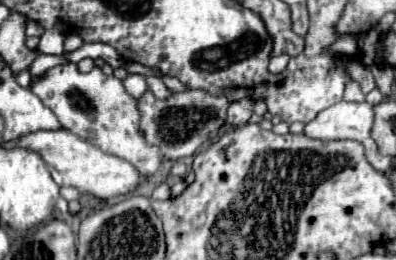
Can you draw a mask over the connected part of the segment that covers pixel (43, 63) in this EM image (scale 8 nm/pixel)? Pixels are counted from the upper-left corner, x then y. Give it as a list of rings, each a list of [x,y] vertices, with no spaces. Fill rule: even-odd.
[[[39,55],[39,57],[33,61],[29,73],[31,73],[33,77],[37,77],[37,75],[45,73],[47,69],[51,69],[51,67],[55,67],[55,65],[63,65],[63,63],[69,63],[63,55]]]

